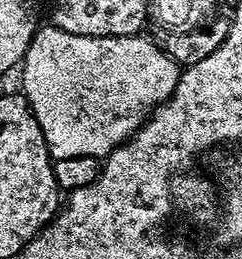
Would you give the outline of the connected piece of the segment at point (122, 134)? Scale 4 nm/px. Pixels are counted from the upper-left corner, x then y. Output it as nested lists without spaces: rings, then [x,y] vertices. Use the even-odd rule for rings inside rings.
[[[52,25],[38,26],[31,37],[31,45],[27,45],[27,53],[21,60],[23,69],[22,92],[26,101],[31,105],[35,113],[35,121],[39,121],[39,129],[43,129],[43,141],[47,141],[47,149],[52,159],[62,159],[63,157],[104,157],[115,150],[120,143],[125,143],[138,127],[153,114],[153,108],[171,97],[177,82],[181,80],[182,68],[178,67],[164,46],[160,42],[152,43],[145,39],[144,34],[139,35],[116,35],[115,37],[83,37],[75,33],[67,33],[63,29]]]

